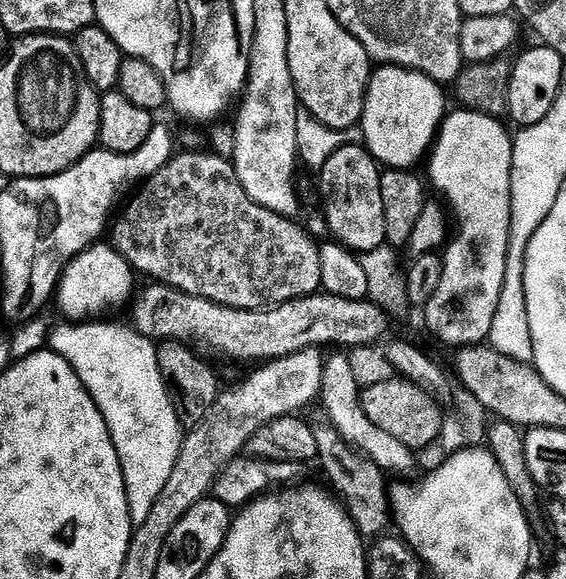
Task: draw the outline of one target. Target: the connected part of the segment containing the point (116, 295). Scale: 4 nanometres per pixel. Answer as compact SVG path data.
M97 242L66 265L58 281L55 304L57 300L64 319L85 322L123 305L133 294L135 279L133 268L110 243Z

